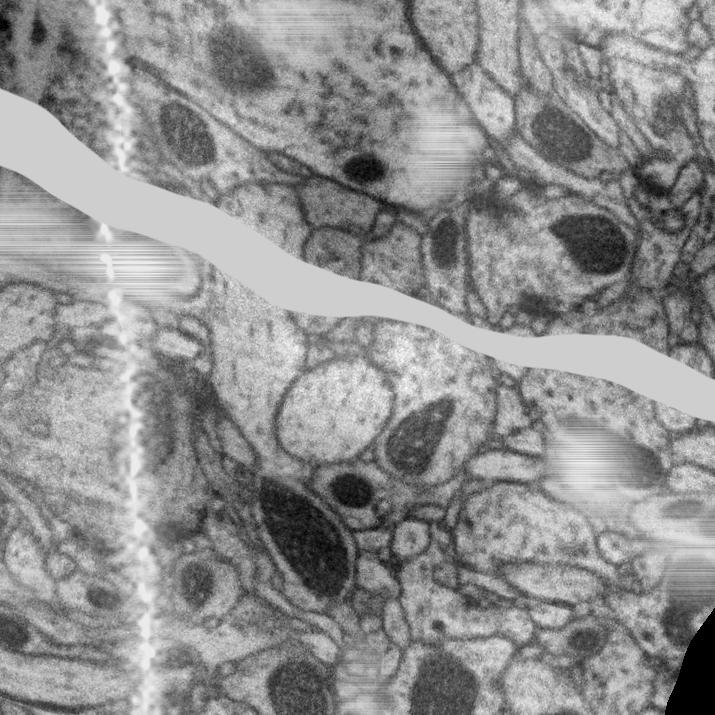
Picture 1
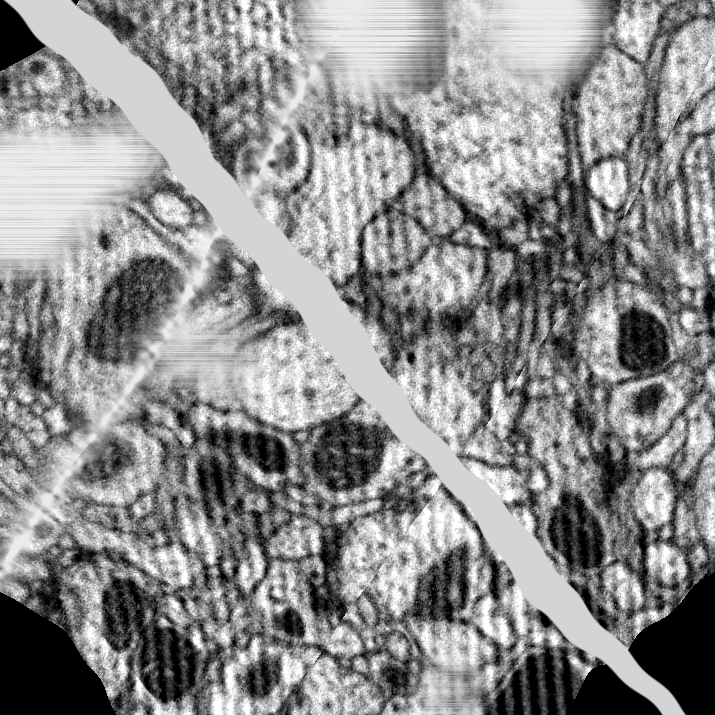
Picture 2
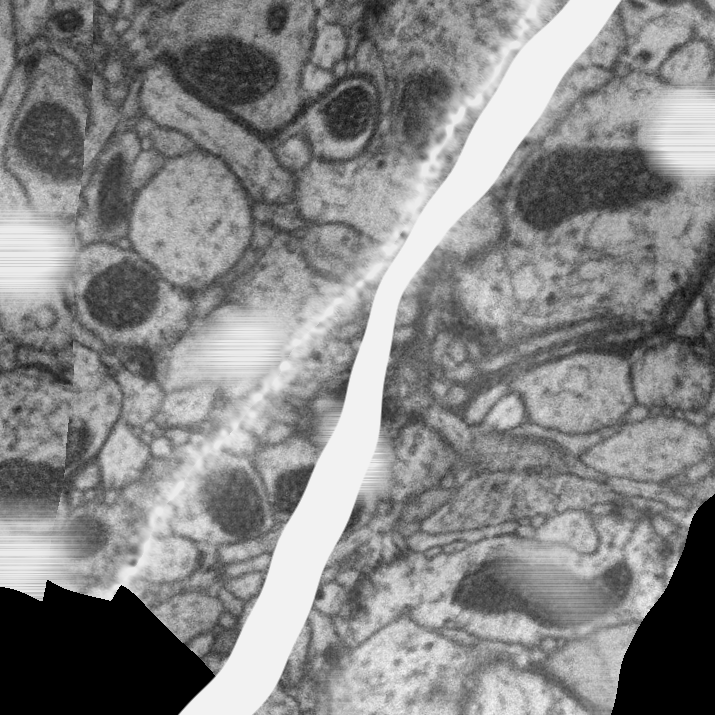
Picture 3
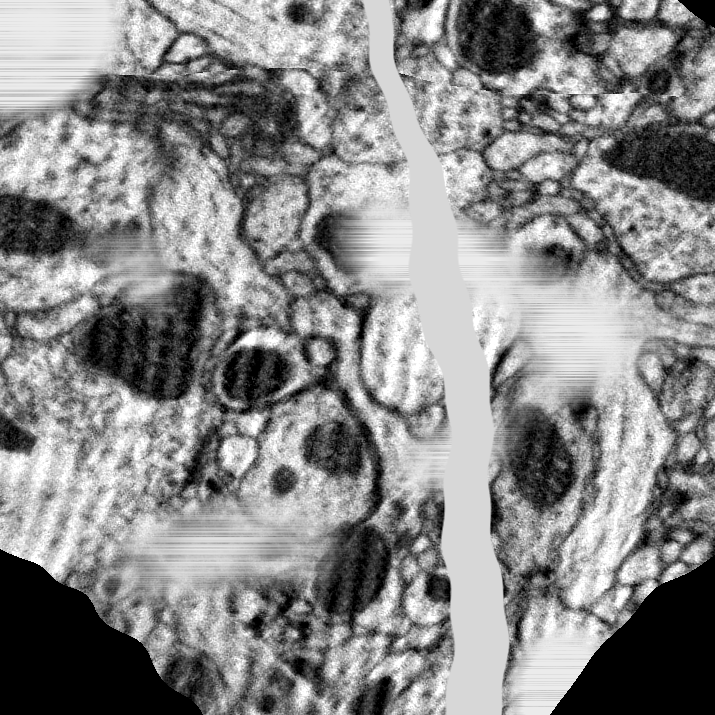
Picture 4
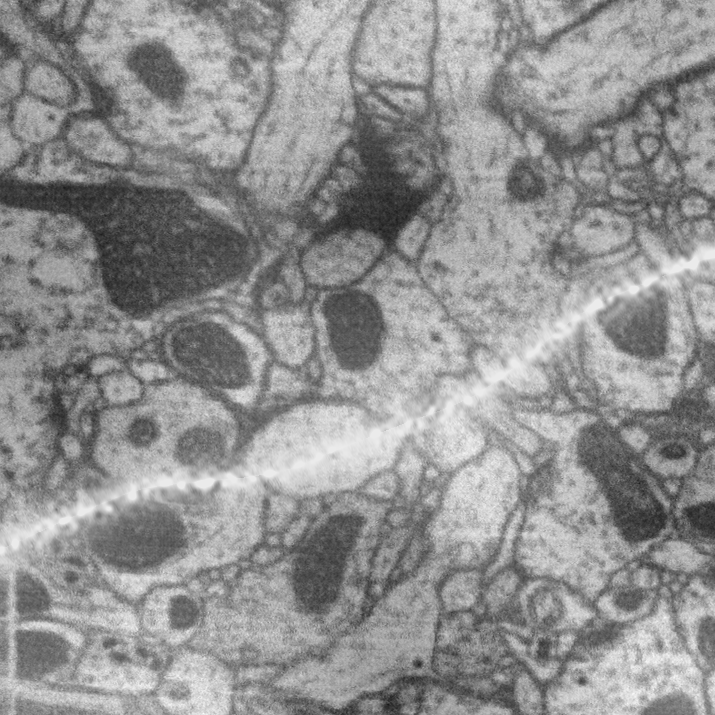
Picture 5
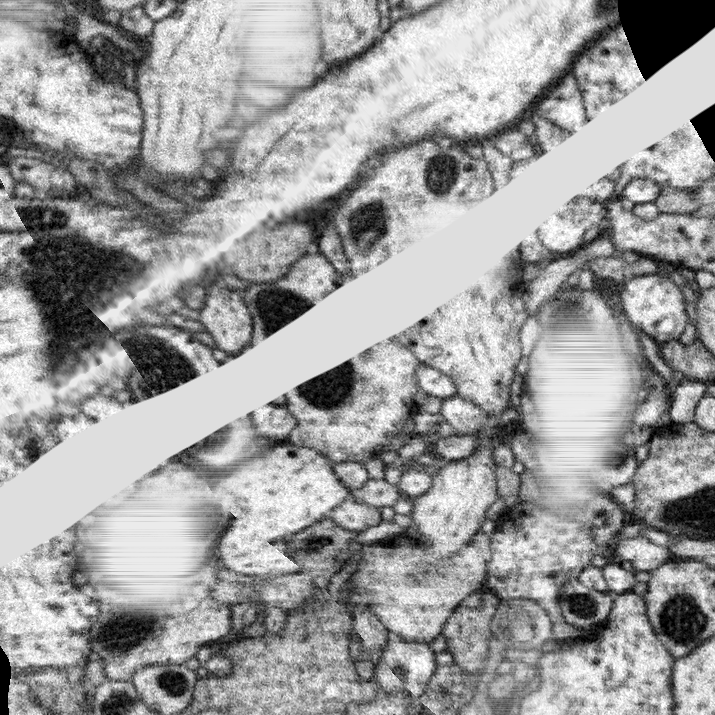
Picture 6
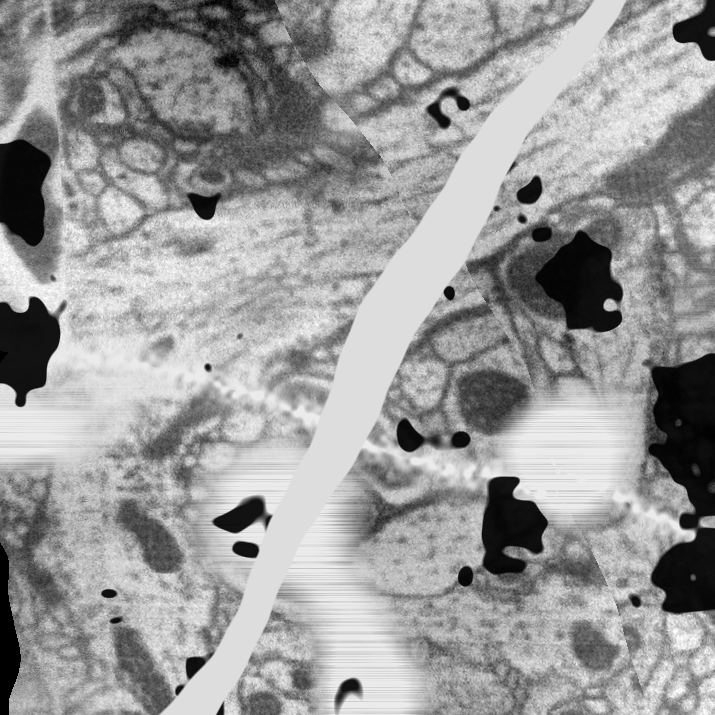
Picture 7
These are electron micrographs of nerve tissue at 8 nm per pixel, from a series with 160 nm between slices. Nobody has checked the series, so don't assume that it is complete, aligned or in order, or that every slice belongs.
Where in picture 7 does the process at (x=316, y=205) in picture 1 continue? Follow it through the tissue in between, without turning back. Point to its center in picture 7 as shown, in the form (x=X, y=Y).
(x=462, y=341)

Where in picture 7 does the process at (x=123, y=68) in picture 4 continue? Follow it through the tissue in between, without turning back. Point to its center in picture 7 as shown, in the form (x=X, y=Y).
(x=456, y=31)

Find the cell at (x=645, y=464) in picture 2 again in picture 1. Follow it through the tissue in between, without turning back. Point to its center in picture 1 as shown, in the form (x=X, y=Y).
(x=679, y=305)

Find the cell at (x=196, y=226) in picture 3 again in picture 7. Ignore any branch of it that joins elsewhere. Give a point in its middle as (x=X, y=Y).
(x=424, y=552)

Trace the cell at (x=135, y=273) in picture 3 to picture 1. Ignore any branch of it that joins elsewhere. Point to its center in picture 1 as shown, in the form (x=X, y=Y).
(x=446, y=408)

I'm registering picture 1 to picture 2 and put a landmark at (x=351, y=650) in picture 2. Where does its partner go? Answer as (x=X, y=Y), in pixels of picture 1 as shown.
(x=512, y=652)

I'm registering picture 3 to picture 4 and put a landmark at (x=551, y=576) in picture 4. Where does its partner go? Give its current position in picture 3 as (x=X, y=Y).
(x=12, y=50)

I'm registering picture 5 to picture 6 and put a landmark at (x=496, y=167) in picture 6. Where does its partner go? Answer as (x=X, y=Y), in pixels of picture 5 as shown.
(x=580, y=201)

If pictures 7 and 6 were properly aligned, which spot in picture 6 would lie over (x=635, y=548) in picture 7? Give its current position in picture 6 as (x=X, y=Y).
(x=478, y=549)

